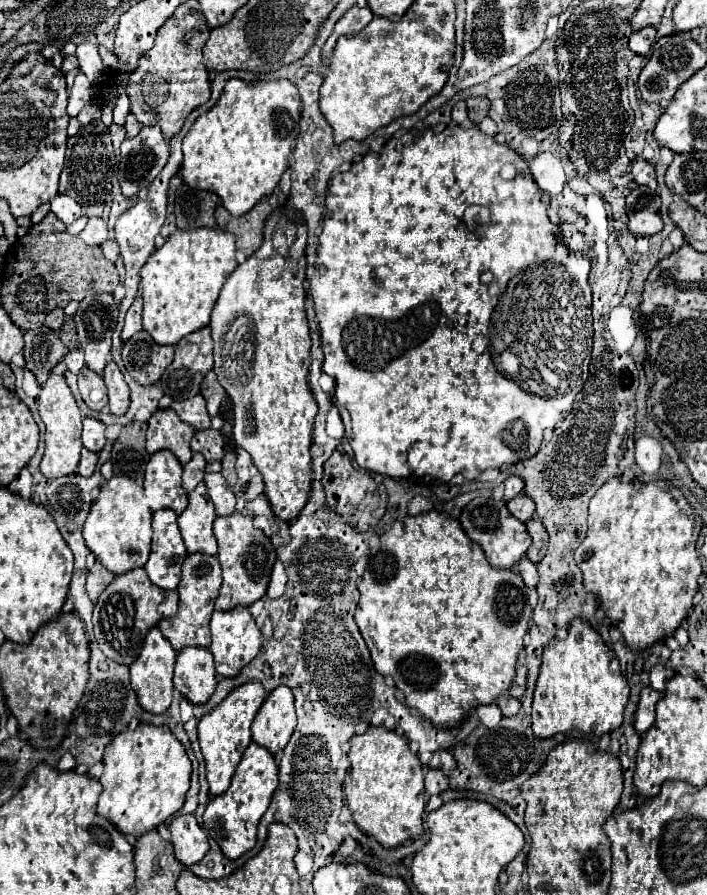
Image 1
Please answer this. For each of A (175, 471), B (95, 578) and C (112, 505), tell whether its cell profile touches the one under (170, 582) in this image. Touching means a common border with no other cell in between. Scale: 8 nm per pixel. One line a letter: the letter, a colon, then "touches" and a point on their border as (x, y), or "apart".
A: touches (166, 507)
B: apart
C: touches (151, 540)

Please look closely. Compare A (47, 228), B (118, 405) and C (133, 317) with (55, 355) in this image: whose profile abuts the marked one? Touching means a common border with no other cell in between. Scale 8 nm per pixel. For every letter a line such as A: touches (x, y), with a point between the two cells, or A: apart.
A: touches (33, 330)
B: apart
C: apart

